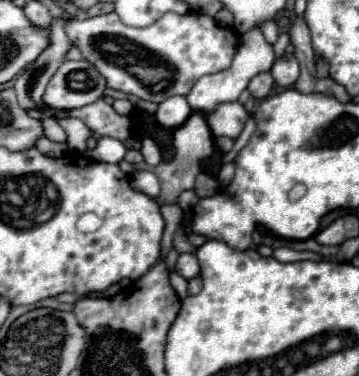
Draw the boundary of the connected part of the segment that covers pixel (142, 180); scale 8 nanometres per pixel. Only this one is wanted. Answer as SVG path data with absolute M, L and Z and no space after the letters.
M136 170L132 176L130 176L130 182L132 182L132 188L134 190L140 190L144 194L148 194L150 198L158 198L158 192L160 192L160 184L158 184L158 178L148 172L148 170Z

